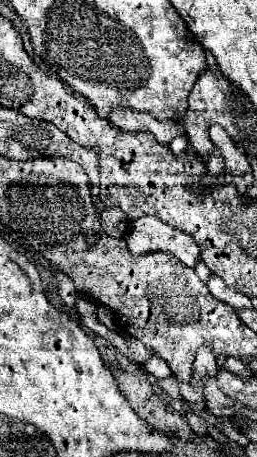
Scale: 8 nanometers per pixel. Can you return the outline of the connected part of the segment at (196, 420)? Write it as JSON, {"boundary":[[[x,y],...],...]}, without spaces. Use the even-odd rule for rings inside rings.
{"boundary":[[[187,413],[186,417],[193,432],[197,433],[200,437],[210,436],[207,424],[203,418],[195,415],[194,413]]]}

